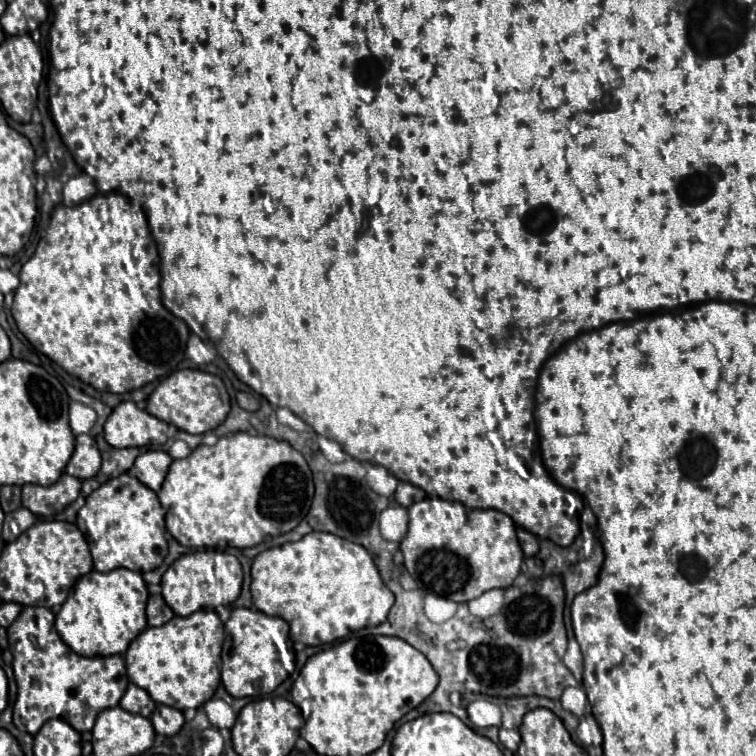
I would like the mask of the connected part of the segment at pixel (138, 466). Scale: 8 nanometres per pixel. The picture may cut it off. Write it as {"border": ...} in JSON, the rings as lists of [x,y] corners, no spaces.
{"border":[[[145,451],[135,459],[135,465],[129,469],[129,473],[145,483],[149,489],[159,491],[171,463],[173,459],[165,451]]]}

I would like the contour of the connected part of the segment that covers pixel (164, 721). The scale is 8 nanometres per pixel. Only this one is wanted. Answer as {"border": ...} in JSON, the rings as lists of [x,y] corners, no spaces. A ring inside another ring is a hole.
{"border":[[[157,705],[157,711],[153,711],[153,715],[151,715],[151,723],[153,723],[153,729],[157,735],[171,737],[171,735],[179,733],[185,719],[183,719],[181,711],[167,707],[167,705]]]}

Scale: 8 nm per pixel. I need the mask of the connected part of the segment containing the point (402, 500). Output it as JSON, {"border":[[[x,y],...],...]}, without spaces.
{"border":[[[399,483],[397,491],[395,491],[395,501],[403,507],[409,507],[413,503],[413,495],[415,495],[415,487],[411,483]]]}

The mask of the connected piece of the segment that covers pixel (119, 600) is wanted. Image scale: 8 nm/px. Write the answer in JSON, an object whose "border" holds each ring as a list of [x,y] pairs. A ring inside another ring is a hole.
{"border":[[[113,569],[109,573],[91,571],[75,583],[67,601],[61,605],[59,613],[55,615],[55,629],[77,655],[123,655],[129,643],[147,627],[147,599],[147,585],[139,573],[129,569]]]}

